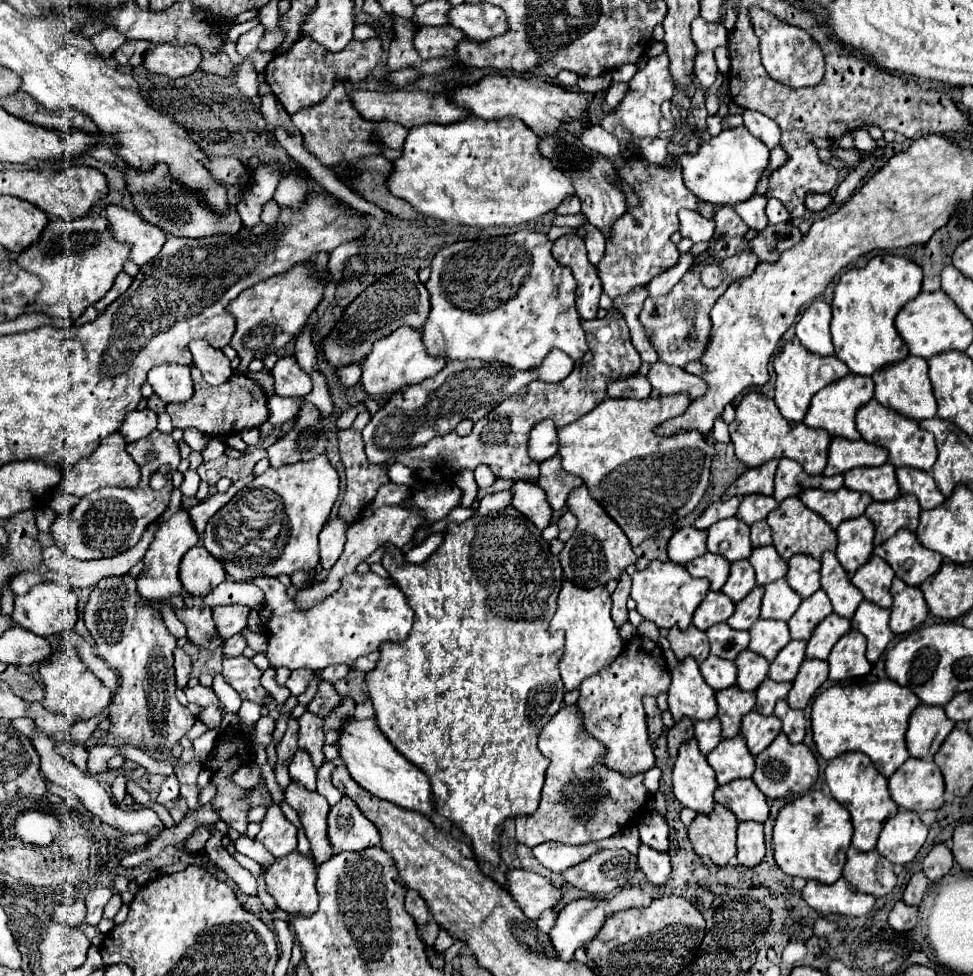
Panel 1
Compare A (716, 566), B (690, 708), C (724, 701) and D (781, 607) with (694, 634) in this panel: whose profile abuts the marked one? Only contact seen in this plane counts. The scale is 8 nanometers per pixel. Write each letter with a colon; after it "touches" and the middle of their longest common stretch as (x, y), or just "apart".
A: apart
B: touches (692, 657)
C: apart
D: apart

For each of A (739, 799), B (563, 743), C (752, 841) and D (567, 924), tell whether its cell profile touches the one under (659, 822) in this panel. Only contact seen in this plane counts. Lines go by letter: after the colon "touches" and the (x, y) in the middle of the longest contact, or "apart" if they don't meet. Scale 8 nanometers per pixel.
A: apart
B: touches (642, 817)
C: apart
D: apart

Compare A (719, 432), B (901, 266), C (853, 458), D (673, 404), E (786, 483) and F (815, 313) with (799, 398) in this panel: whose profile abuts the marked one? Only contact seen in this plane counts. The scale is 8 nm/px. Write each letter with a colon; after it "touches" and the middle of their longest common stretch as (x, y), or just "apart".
A: apart
B: touches (843, 362)
C: apart
D: apart
E: apart
F: touches (812, 352)

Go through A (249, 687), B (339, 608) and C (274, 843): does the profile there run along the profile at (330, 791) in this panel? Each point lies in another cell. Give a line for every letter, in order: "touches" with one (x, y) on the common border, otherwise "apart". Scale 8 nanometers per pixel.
A: apart
B: apart
C: apart

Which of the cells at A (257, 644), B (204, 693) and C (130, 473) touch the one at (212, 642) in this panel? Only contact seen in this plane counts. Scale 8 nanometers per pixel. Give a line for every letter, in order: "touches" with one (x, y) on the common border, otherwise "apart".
A: apart
B: apart
C: apart

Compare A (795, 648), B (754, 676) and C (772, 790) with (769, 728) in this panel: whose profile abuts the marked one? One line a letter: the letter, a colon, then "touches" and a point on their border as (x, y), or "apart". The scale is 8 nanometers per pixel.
A: apart
B: apart
C: touches (769, 744)

